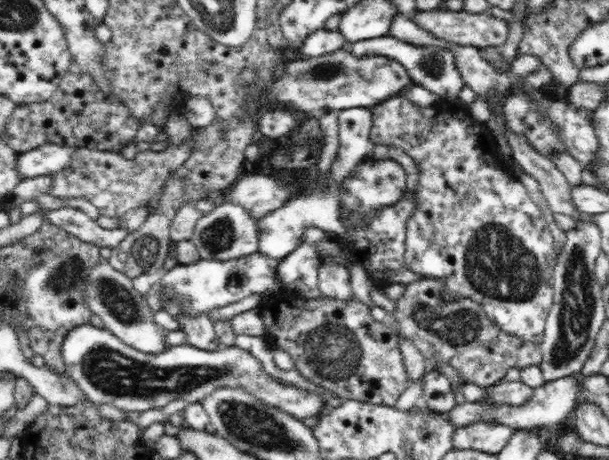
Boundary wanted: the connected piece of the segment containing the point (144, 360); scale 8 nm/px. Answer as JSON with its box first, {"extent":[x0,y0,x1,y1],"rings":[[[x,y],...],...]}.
{"extent":[61,324,329,420],"rings":[[[90,324],[79,325],[70,330],[63,340],[61,346],[63,364],[65,371],[75,379],[75,383],[83,389],[87,400],[93,404],[111,404],[121,410],[143,412],[151,408],[161,409],[169,402],[182,398],[189,403],[201,402],[209,393],[221,387],[235,387],[247,389],[257,399],[265,401],[267,405],[277,407],[285,413],[302,420],[309,416],[319,418],[325,408],[329,405],[317,393],[295,387],[294,385],[283,385],[277,378],[267,374],[259,359],[249,351],[240,347],[222,346],[217,351],[205,351],[197,347],[187,345],[171,345],[164,352],[157,355],[145,355],[135,350],[132,346],[125,344],[119,337],[116,337],[110,330],[102,327],[95,327]]]}

